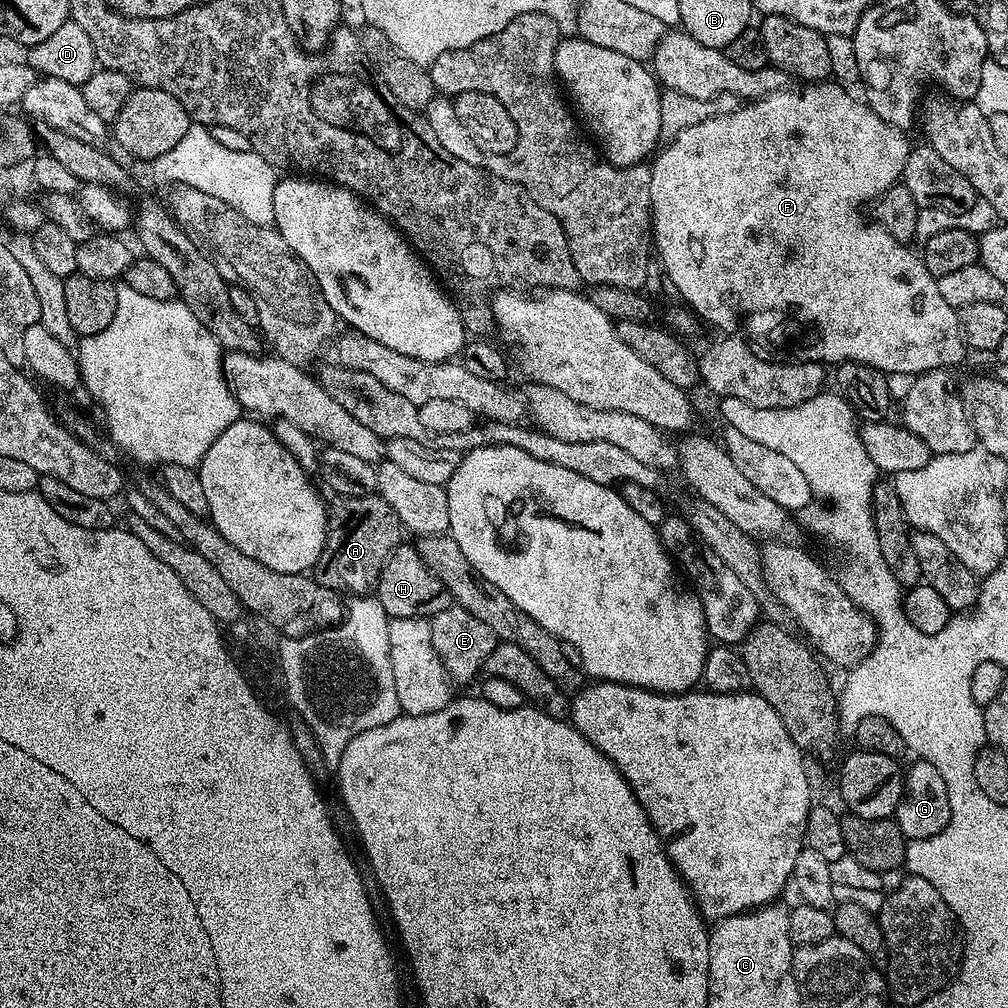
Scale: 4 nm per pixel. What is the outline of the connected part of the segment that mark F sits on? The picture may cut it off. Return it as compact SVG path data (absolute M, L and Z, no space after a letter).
M808 82L803 86L789 86L781 91L772 92L769 96L764 96L760 100L741 103L739 108L735 108L732 112L727 112L721 116L712 116L706 122L698 122L698 126L690 126L690 130L682 130L682 134L678 134L678 138L667 141L659 149L658 155L651 161L652 177L650 178L650 202L652 203L652 230L654 233L654 252L664 263L664 272L668 275L668 280L674 287L680 291L680 296L685 300L687 307L701 321L704 320L708 324L713 324L716 328L721 328L721 333L732 334L737 331L734 326L736 316L743 312L749 312L751 308L796 308L796 312L804 312L804 316L812 316L812 320L816 320L816 324L820 324L820 332L824 332L824 348L828 348L828 356L832 356L832 366L845 364L847 360L850 362L862 362L866 366L874 366L878 370L889 374L897 372L900 376L915 377L917 374L925 372L934 372L937 370L955 369L955 364L960 364L964 360L964 352L966 353L966 345L964 342L964 331L960 329L960 313L957 309L950 306L950 302L946 302L942 298L942 294L938 294L937 278L932 276L930 270L924 265L923 259L919 255L916 256L911 251L909 245L899 244L896 239L884 229L879 222L870 221L864 217L864 204L871 205L881 194L886 191L890 185L897 183L903 177L904 167L906 166L906 158L910 151L910 143L903 131L899 128L891 128L885 120L878 118L878 114L874 114L874 110L868 107L867 103L859 95L851 96L849 89L845 85L835 82Z

